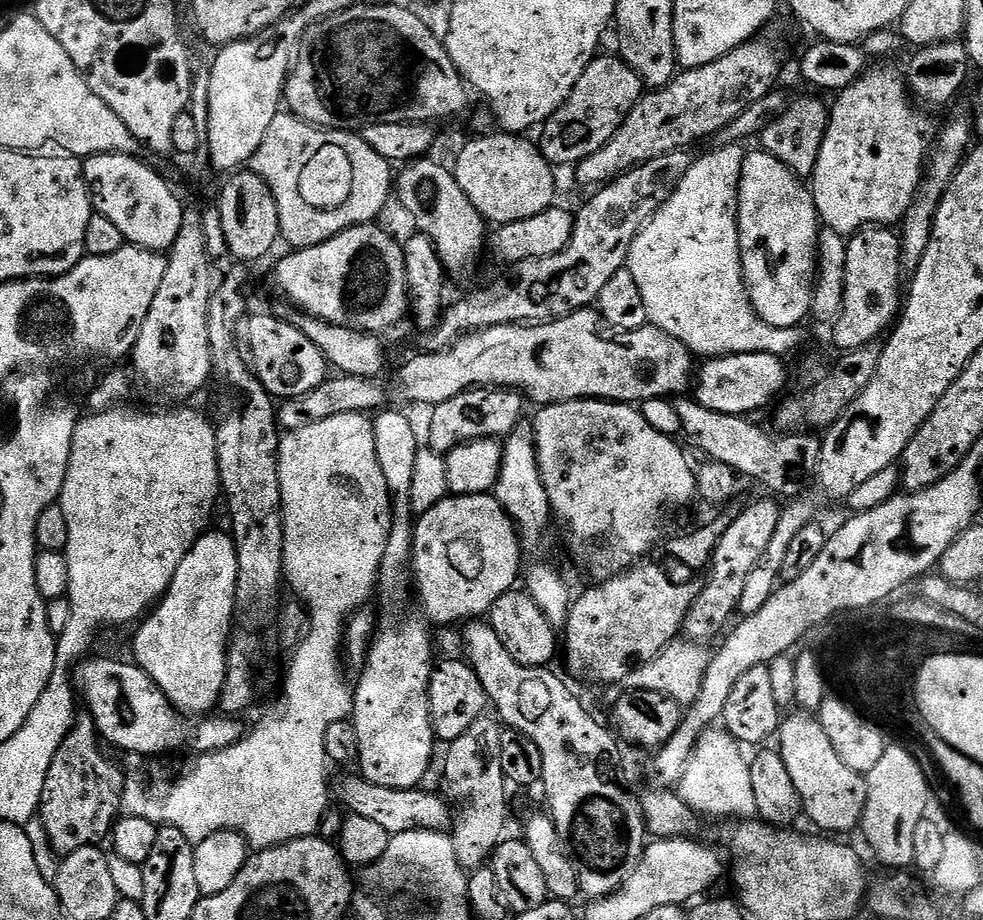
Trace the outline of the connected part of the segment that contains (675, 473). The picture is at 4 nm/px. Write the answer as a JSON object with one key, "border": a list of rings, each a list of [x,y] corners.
{"border":[[[571,400],[561,404],[546,404],[539,409],[540,412],[534,419],[534,431],[536,433],[536,457],[538,458],[538,470],[542,482],[546,486],[548,501],[552,507],[552,515],[557,521],[560,520],[568,527],[570,535],[576,539],[576,544],[580,547],[582,555],[588,559],[588,568],[592,571],[593,581],[601,582],[612,579],[613,576],[619,576],[621,573],[631,569],[637,562],[643,561],[648,551],[660,540],[660,527],[664,524],[664,515],[671,508],[680,508],[683,504],[688,504],[693,499],[697,499],[696,474],[694,464],[684,457],[684,452],[675,443],[673,437],[659,433],[654,430],[643,416],[639,407],[630,404],[618,404],[614,400]]]}

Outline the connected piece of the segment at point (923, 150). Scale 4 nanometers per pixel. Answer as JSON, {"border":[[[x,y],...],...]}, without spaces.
{"border":[[[874,68],[865,71],[860,80],[846,90],[847,95],[856,96],[856,108],[844,108],[848,104],[847,95],[835,97],[840,108],[831,109],[818,166],[810,178],[810,191],[821,225],[845,238],[851,238],[857,232],[873,226],[896,226],[901,223],[917,200],[926,176],[926,161],[938,133],[937,122],[935,124],[928,117],[931,115],[915,103],[908,102],[905,108],[900,108],[900,103],[904,99],[907,101],[910,96],[905,77],[901,73],[899,76],[892,68]]]}

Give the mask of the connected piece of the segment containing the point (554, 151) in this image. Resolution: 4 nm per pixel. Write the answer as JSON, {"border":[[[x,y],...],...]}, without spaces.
{"border":[[[597,55],[586,66],[582,78],[578,78],[570,98],[566,98],[562,107],[544,121],[544,133],[538,139],[540,152],[553,166],[575,166],[590,158],[590,154],[598,154],[598,150],[602,150],[602,146],[606,146],[606,142],[610,142],[610,138],[614,138],[616,131],[626,122],[645,91],[646,85],[639,74],[619,55]]]}

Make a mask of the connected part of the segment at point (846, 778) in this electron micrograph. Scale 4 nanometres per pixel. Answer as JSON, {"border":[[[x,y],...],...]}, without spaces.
{"border":[[[803,710],[793,711],[792,714],[793,716],[789,720],[787,717],[781,723],[778,733],[778,741],[780,740],[778,751],[782,762],[786,762],[786,770],[790,770],[790,779],[793,780],[794,787],[798,789],[798,794],[802,798],[804,816],[812,819],[821,828],[817,829],[824,834],[848,832],[851,828],[859,829],[866,810],[867,779],[861,773],[850,770],[850,766],[846,766],[846,762],[842,762],[842,758],[838,758],[834,746],[830,746],[830,738],[826,738],[826,730],[822,730],[819,719],[815,715]]]}

